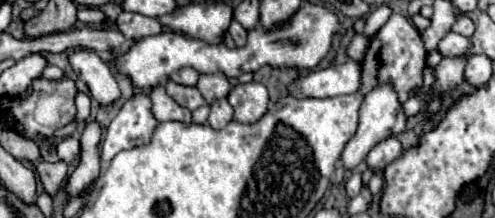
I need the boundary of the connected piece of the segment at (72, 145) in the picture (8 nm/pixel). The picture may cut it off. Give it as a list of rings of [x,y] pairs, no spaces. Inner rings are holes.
[[[66,137],[64,141],[56,143],[54,153],[56,153],[62,161],[70,163],[70,161],[74,161],[74,159],[80,157],[80,141],[74,139],[74,137]]]

